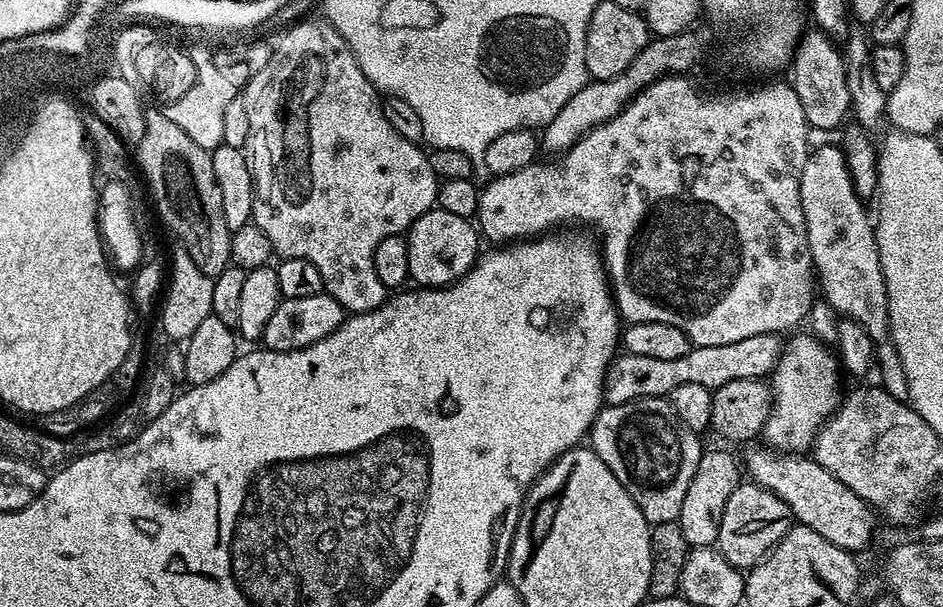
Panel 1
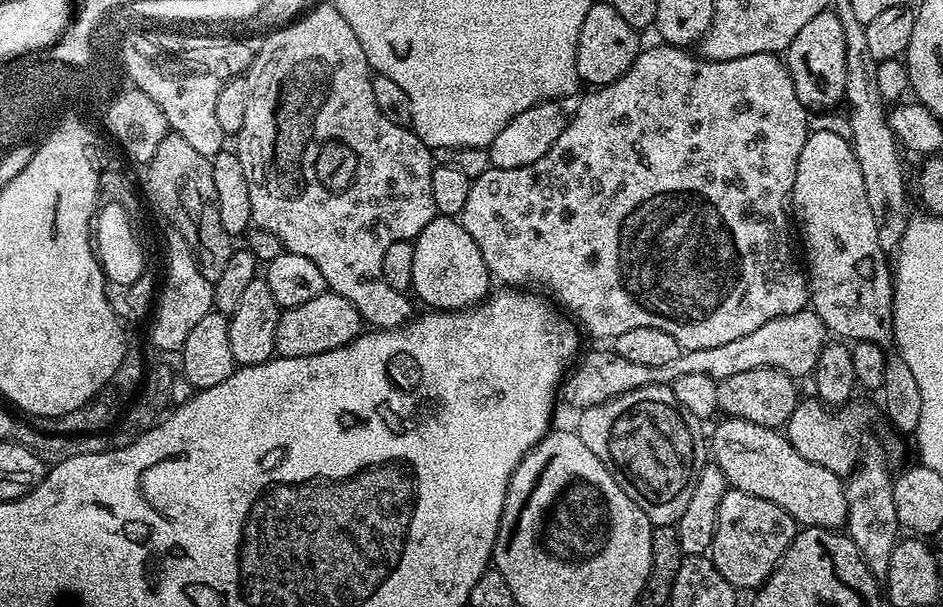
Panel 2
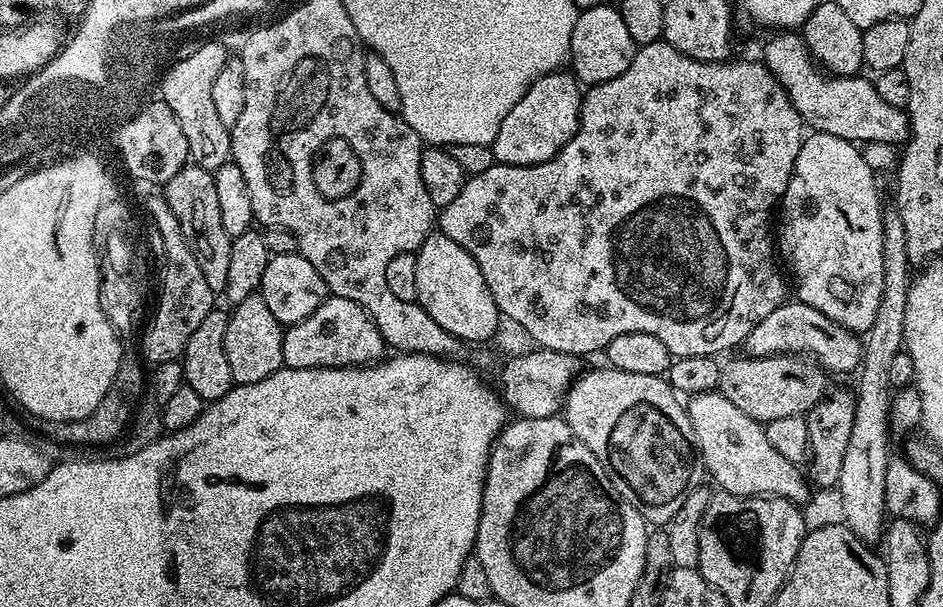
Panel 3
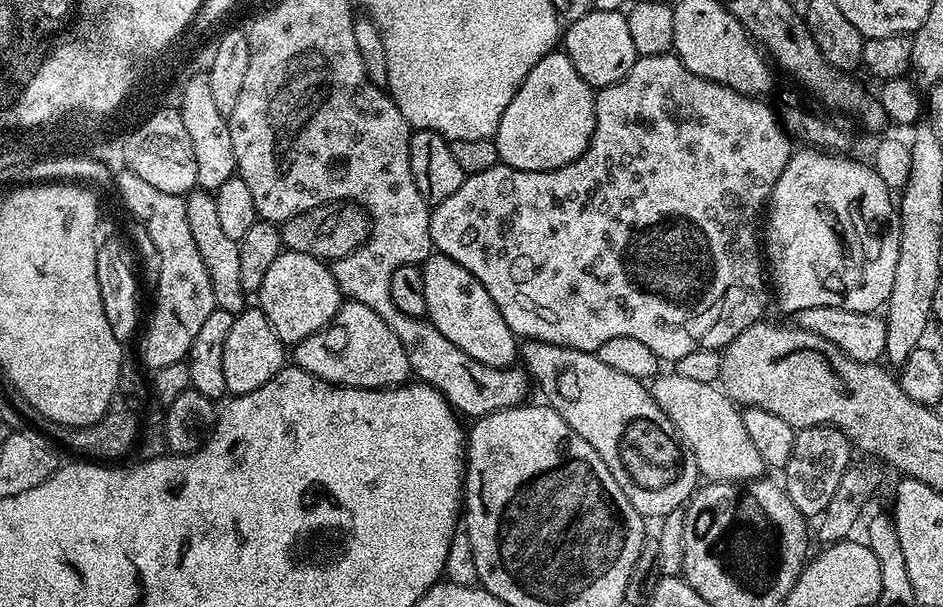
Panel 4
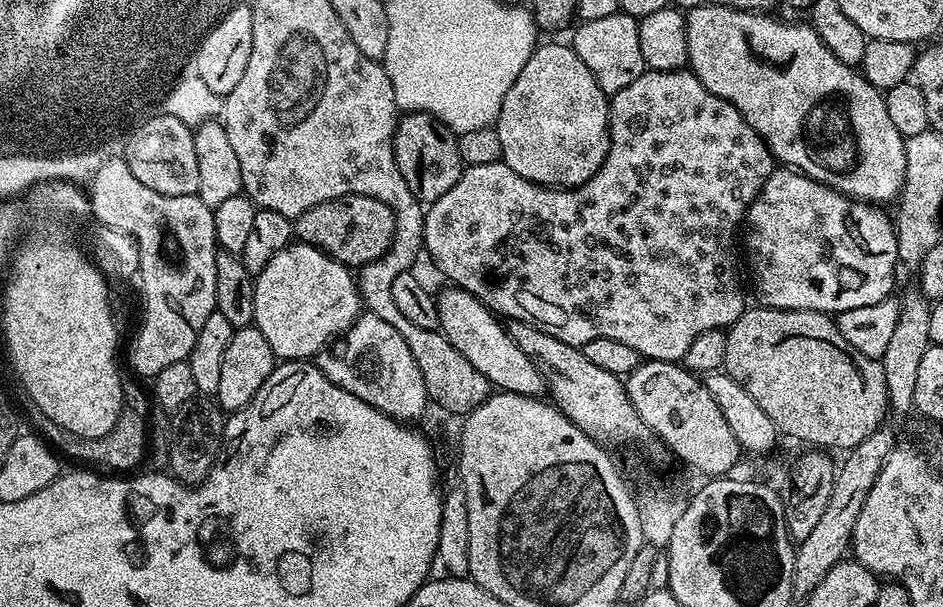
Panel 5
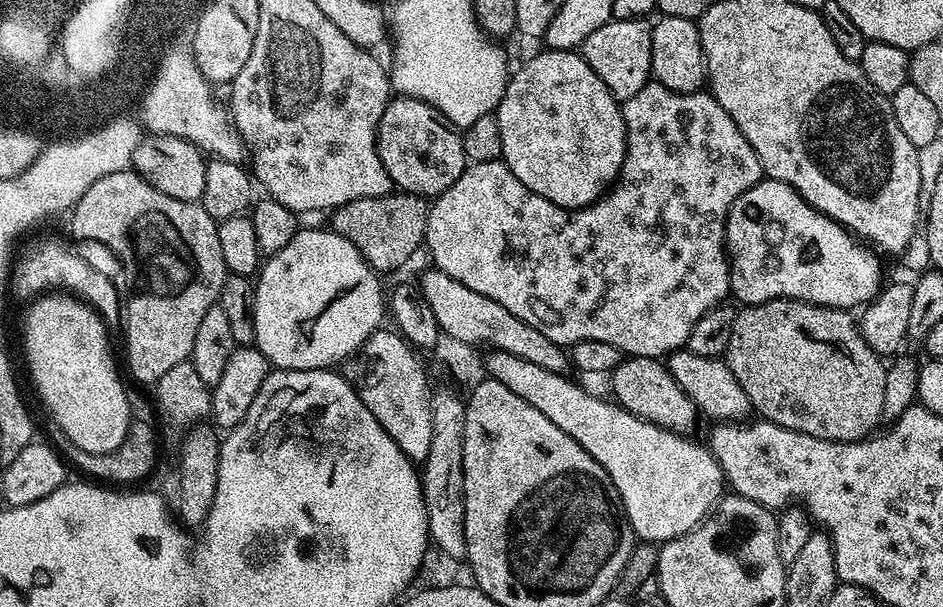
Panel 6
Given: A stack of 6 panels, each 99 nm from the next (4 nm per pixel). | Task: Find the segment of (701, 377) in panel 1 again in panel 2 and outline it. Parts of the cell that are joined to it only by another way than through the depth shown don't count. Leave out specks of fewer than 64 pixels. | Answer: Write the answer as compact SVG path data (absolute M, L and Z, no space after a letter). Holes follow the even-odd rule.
M805 310L779 316L770 322L762 322L758 330L750 330L750 334L734 338L734 342L722 342L722 346L706 346L706 350L681 351L680 356L674 358L674 362L667 366L641 366L639 362L630 362L611 350L588 353L585 351L571 365L563 381L562 400L563 403L565 400L566 403L573 404L576 410L583 410L595 404L604 404L608 400L613 400L615 396L621 396L642 386L671 385L672 380L682 374L706 374L719 382L731 378L734 374L742 374L746 370L776 368L793 378L808 378L815 373L820 351L823 350L829 336L830 333L818 313Z

